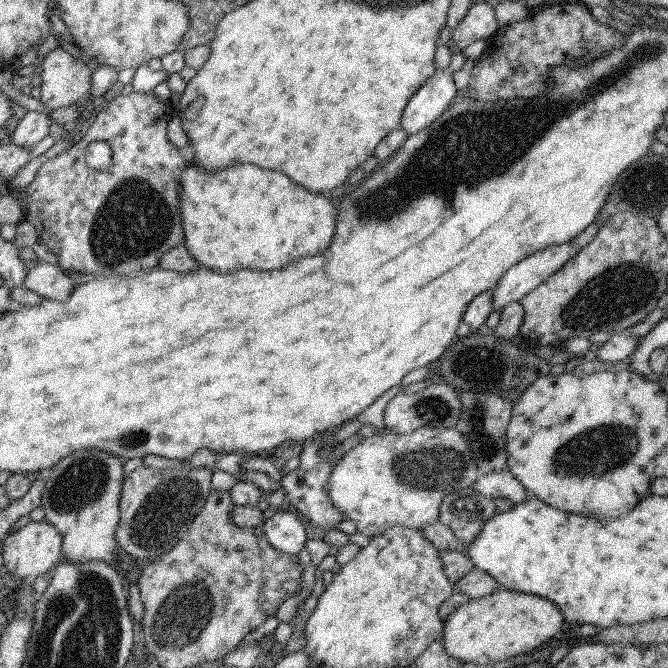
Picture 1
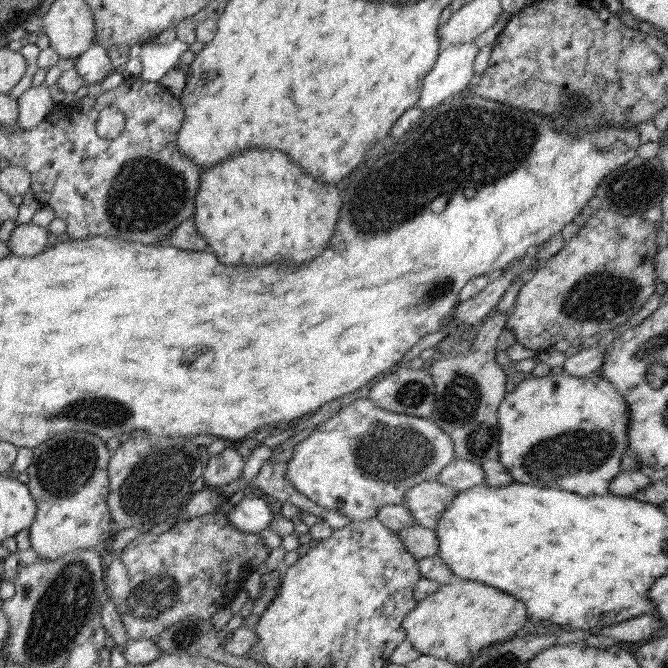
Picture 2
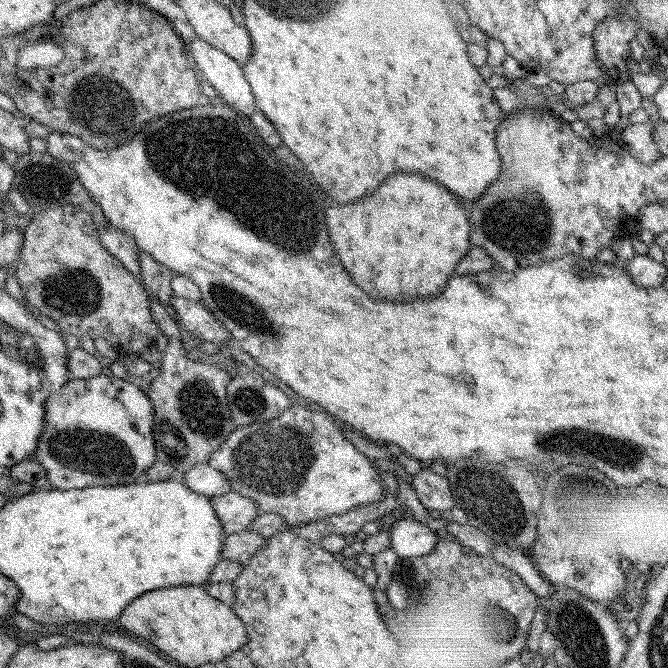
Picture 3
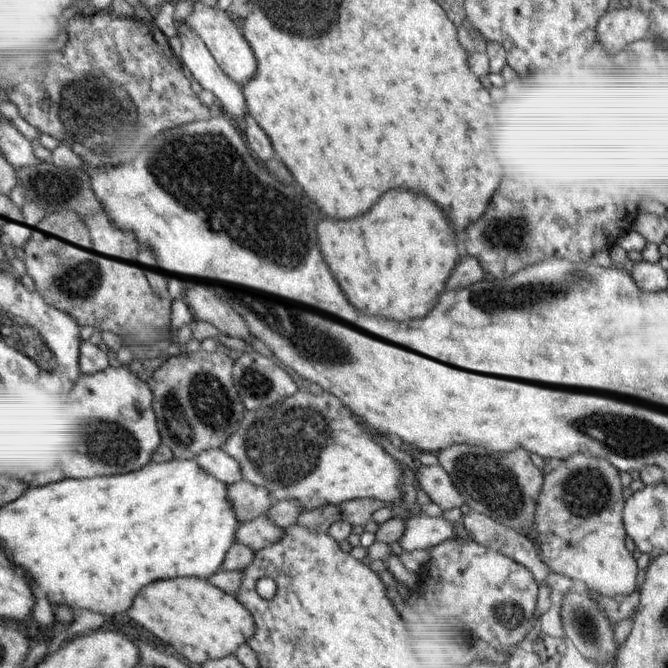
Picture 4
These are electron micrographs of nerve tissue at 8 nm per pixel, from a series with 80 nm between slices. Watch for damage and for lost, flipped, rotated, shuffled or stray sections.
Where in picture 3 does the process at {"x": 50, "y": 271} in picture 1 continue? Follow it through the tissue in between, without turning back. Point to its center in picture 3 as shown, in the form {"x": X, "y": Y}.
{"x": 645, "y": 273}

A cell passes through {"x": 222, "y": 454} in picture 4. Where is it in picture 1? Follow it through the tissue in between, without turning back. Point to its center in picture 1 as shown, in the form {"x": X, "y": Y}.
{"x": 501, "y": 484}

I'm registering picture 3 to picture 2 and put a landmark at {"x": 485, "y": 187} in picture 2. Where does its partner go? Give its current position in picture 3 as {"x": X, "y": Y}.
{"x": 186, "y": 193}

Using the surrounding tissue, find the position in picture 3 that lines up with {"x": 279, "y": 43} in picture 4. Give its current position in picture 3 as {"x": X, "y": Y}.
{"x": 282, "y": 32}

